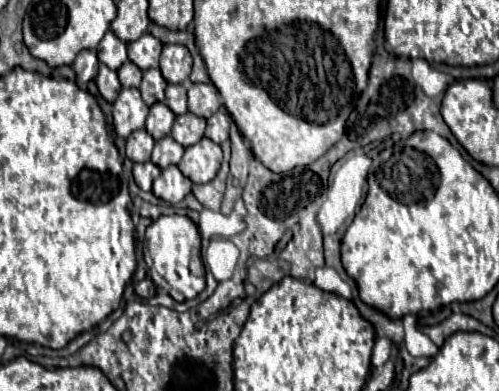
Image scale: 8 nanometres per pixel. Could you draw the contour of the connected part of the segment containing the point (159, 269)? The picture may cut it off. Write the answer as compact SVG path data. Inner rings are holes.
M179 214L157 218L155 222L151 222L151 226L145 232L143 256L149 266L149 278L155 282L155 286L165 288L169 292L169 296L175 298L177 302L194 299L205 288L205 278L203 277L205 271L200 253L197 251L191 256L195 242L201 242L197 224L191 218L179 216ZM189 256L191 256L190 265Z

